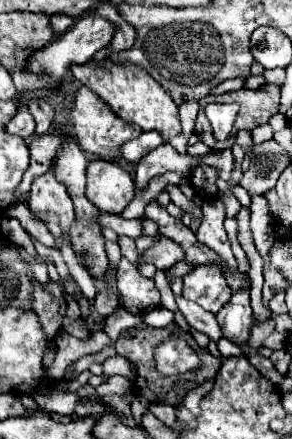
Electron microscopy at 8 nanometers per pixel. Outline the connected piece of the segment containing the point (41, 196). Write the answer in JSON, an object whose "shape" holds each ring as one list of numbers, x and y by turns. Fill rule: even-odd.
{"shape":[[46,172,42,178,38,176,32,184,30,190,30,200,28,200,28,208,34,214,48,214,54,212,60,216,60,226,64,230,64,240,68,242,68,226,74,220,74,206,72,200,66,192,66,186,62,186,52,172]]}

